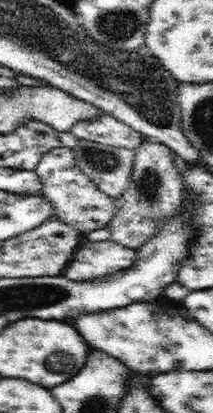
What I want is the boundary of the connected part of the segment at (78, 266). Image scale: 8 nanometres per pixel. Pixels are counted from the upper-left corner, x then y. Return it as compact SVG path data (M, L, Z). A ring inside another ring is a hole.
M84 241L64 275L74 281L90 281L130 269L137 264L139 251L108 241Z

